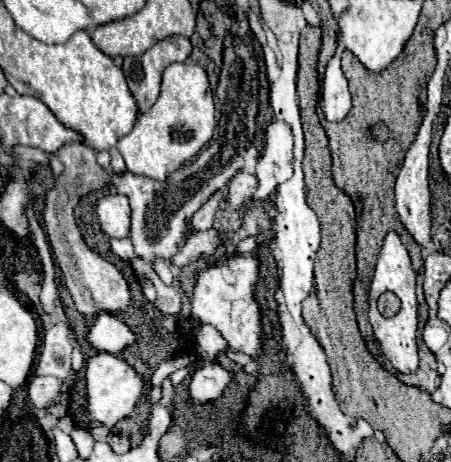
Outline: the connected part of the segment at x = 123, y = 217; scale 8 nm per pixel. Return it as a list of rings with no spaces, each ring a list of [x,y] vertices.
[[[106,195],[98,201],[96,219],[100,229],[114,239],[124,239],[130,233],[130,203],[124,195]]]

